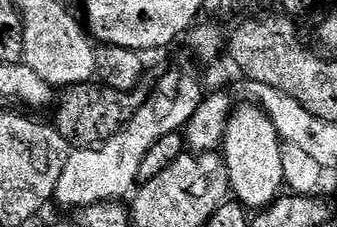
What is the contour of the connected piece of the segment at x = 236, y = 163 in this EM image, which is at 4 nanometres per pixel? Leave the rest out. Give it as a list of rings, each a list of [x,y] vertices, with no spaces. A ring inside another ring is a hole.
[[[237,106],[224,126],[222,158],[228,167],[228,185],[231,194],[245,208],[271,207],[285,190],[282,173],[282,140],[266,112],[259,106]]]

